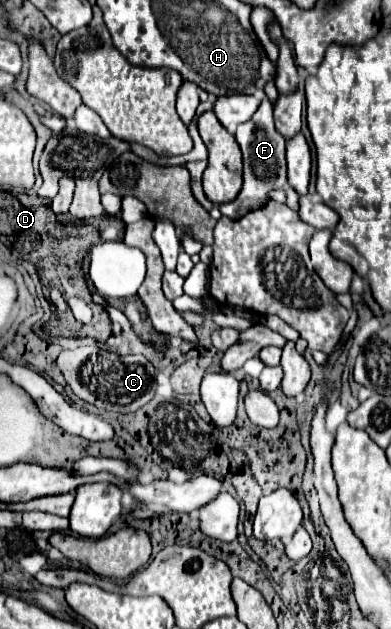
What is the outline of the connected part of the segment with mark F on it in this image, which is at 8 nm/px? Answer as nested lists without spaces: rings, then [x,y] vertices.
[[[267,97],[263,99],[261,109],[251,117],[251,121],[247,121],[247,123],[237,127],[235,139],[237,139],[241,151],[243,151],[243,163],[245,163],[245,169],[243,169],[243,189],[237,195],[235,201],[219,205],[219,211],[225,217],[231,217],[231,219],[239,219],[239,217],[243,217],[249,211],[263,207],[267,203],[271,191],[283,189],[287,185],[285,139],[275,131],[273,109],[271,109],[271,103],[267,101]]]

